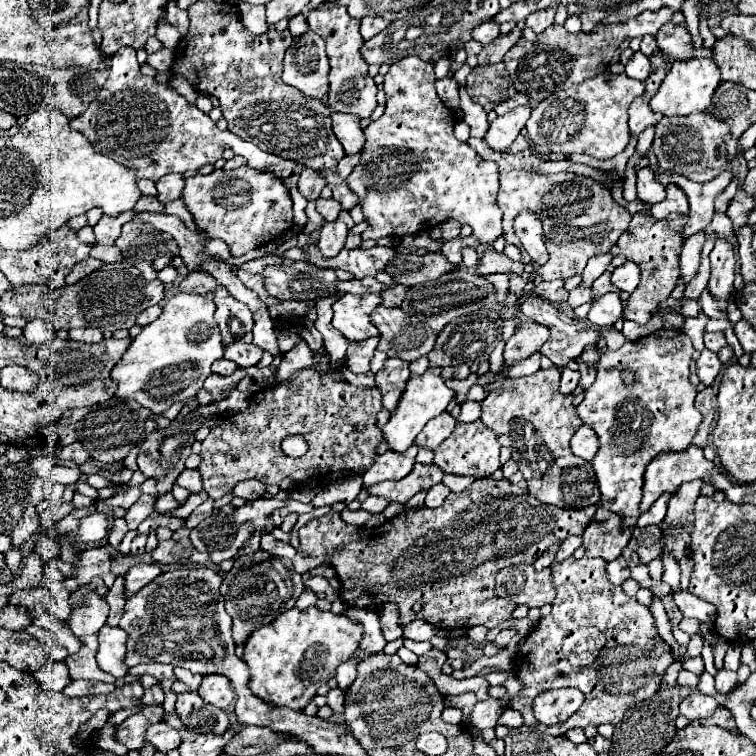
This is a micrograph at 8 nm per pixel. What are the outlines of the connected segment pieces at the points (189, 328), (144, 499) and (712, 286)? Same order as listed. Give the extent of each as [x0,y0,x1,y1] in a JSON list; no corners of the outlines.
[[110,293,224,413],[124,495,154,529],[708,239,736,299]]

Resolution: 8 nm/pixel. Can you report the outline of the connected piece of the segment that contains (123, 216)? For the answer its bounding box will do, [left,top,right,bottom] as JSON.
[94,211,134,245]

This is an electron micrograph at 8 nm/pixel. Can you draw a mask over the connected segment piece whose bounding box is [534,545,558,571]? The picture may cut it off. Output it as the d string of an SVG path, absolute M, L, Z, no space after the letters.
M552 545L548 551L544 551L536 561L534 561L534 569L544 569L544 567L550 567L550 563L554 561L556 557L556 551L558 551L558 545Z

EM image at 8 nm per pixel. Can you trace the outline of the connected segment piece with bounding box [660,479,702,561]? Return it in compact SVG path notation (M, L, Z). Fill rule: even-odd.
M702 479L688 481L676 489L668 503L668 513L660 523L664 533L664 553L672 553L676 561L684 559L690 549L690 531L694 529L694 503L700 495Z

